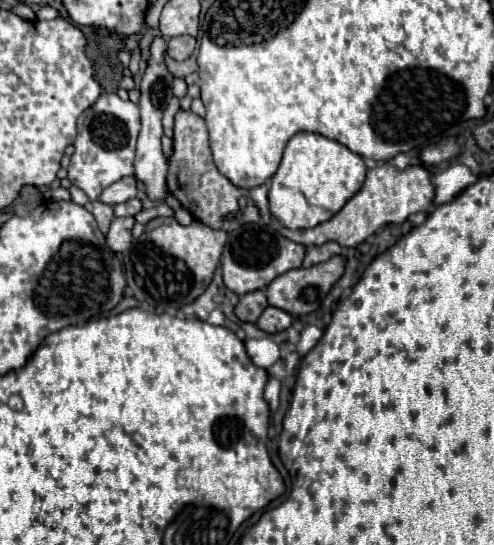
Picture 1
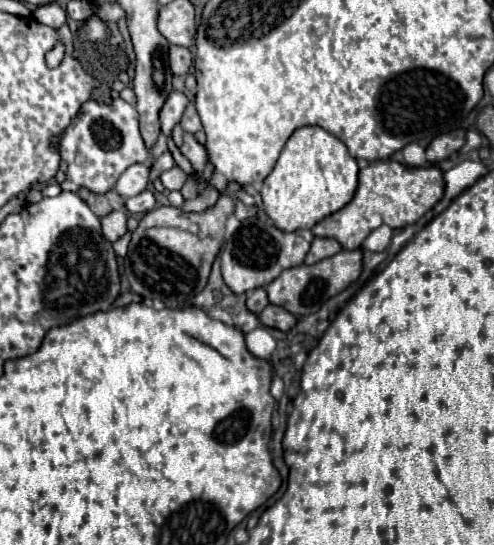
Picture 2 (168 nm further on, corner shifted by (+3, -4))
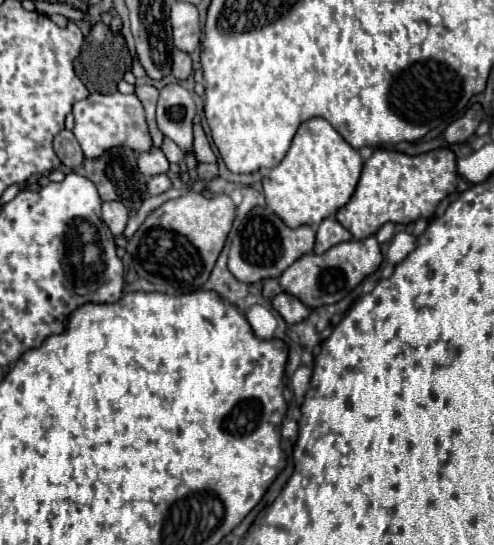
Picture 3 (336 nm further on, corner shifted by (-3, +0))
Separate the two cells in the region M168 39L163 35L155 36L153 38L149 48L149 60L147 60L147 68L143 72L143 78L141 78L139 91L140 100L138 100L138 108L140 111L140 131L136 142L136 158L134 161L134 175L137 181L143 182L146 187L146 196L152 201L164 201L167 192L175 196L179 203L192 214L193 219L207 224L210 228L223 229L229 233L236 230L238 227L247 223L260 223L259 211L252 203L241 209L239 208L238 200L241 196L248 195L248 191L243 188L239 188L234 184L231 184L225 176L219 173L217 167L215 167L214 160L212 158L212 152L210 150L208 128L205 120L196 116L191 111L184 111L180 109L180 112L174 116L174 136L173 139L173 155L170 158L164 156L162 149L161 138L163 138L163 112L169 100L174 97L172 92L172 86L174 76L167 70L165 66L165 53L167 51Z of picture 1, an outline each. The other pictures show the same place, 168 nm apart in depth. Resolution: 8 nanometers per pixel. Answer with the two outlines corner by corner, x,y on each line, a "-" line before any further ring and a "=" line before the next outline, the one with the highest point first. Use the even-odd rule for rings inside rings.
163,35
155,36
149,48
149,60
147,68
143,72
139,91
140,100
138,108
140,111
140,131
136,142
136,158
134,161
134,175
137,181
143,182
146,187
146,196
152,201
164,201
167,194
166,180
168,173
168,158
164,156
161,138
163,138
163,112
169,100
174,97
172,86
174,76
165,66
165,53
167,51
168,39
=
181,109
174,118
173,155
168,159
167,192
179,200
193,219
210,228
223,229
229,234
244,224
260,223
259,211
252,203
239,208
239,198
248,195
248,191
231,184
215,167
205,120

